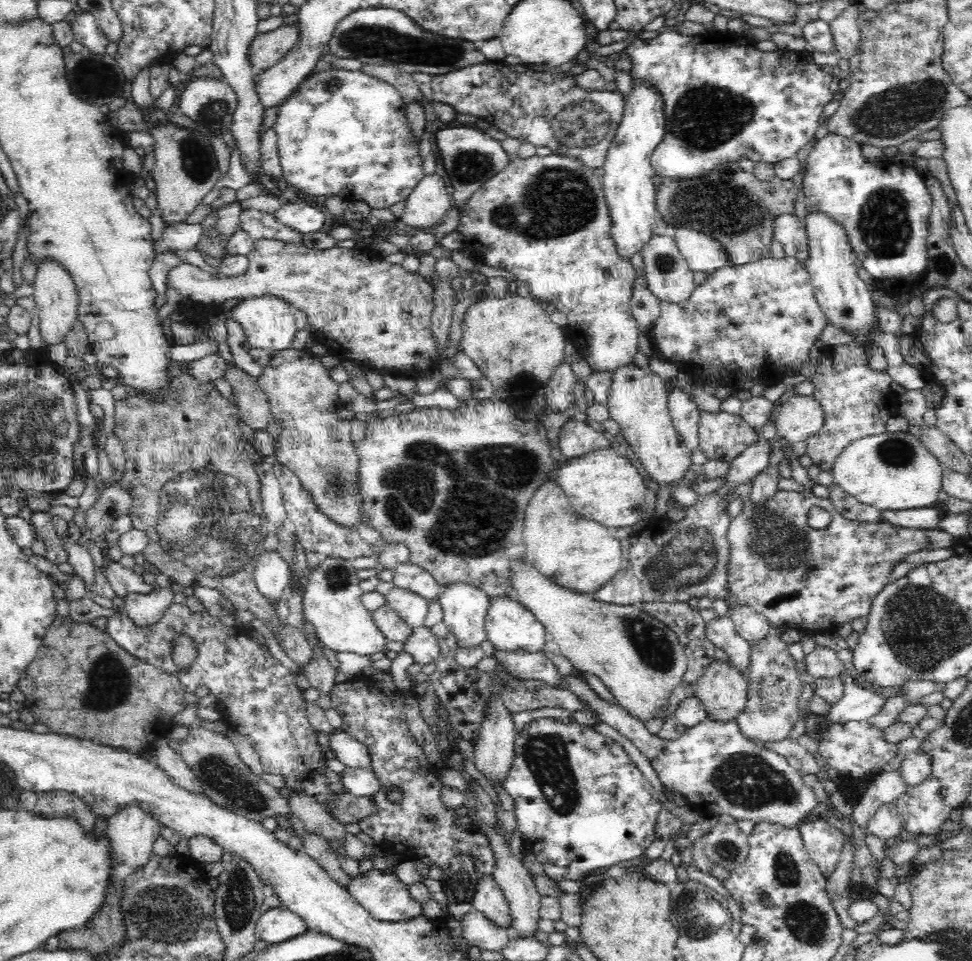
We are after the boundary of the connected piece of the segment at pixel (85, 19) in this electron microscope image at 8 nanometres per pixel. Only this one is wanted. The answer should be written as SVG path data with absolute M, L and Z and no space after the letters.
M80 11L76 13L76 18L71 22L73 40L80 43L92 55L106 54L109 45L108 38L101 32L100 26L92 13Z

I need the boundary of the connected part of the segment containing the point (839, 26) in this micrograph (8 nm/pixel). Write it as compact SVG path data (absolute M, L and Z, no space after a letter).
M851 4L840 16L829 23L838 59L850 61L859 50L861 42L859 14L857 5Z

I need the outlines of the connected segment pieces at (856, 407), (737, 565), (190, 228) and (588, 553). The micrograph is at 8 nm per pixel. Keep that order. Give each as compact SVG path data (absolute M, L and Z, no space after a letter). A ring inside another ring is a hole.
M855 338L847 344L839 344L830 347L830 352L826 356L822 356L822 360L817 362L815 374L806 378L814 386L814 398L822 405L823 425L805 440L808 444L808 454L816 466L820 466L822 470L833 470L834 463L838 455L855 440L864 438L865 436L874 436L886 433L886 421L892 416L898 415L898 399L899 395L892 390L891 376L884 371L876 371L868 365L868 356L870 356L870 346L866 343L860 344Z
M780 490L770 498L764 509L754 509L750 500L745 500L744 509L729 528L730 558L728 558L728 587L732 597L741 604L751 606L766 616L774 625L793 624L799 630L824 630L840 622L850 622L856 616L869 616L873 598L888 584L890 570L902 560L904 554L924 548L950 548L954 538L949 533L934 529L902 528L886 523L872 524L847 520L826 498L814 496L811 490L786 492ZM820 506L830 512L832 520L824 529L812 530L808 525L810 508Z
M200 223L170 224L164 228L159 241L154 239L156 254L166 250L196 250L202 238L202 225Z
M556 480L544 481L531 497L523 521L523 543L525 544L524 558L538 570L538 573L560 586L582 594L590 595L596 592L606 582L610 582L622 568L621 542L614 537L613 531L602 524L579 517L567 494L562 491L562 486Z

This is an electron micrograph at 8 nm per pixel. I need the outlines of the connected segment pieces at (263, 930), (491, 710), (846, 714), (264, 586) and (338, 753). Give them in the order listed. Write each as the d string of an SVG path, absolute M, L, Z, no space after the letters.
M284 905L263 912L255 923L256 938L268 945L286 942L306 931L306 921Z
M494 696L488 702L488 718L481 724L480 738L478 738L474 749L476 768L492 783L492 786L503 786L514 758L514 743L517 733L512 713L506 707L502 696Z
M845 679L843 695L831 706L826 719L836 724L867 720L878 714L884 703L880 694Z
M263 550L261 559L257 562L255 583L260 594L268 598L272 605L276 606L278 599L284 599L290 576L290 567L278 552Z
M334 729L329 734L331 752L346 767L370 768L371 758L365 744L354 739L350 734Z

